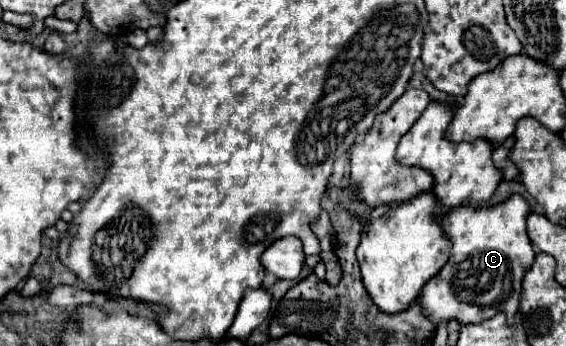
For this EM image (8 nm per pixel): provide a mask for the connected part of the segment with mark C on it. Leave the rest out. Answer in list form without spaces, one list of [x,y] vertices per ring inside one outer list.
[[[512,195],[508,201],[488,209],[456,207],[440,219],[442,231],[452,241],[452,255],[440,273],[424,285],[420,295],[422,311],[432,323],[458,321],[468,325],[482,323],[496,313],[516,315],[522,279],[536,257],[534,245],[526,235],[528,213],[524,197]]]

